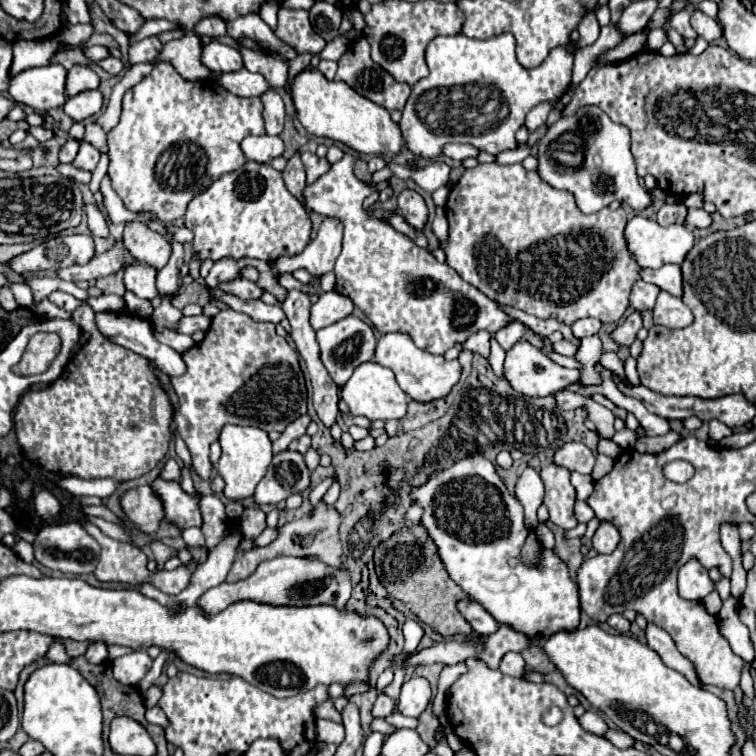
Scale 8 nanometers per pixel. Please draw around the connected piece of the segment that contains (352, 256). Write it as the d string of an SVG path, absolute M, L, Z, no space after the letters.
M344 156L330 170L302 192L304 204L318 214L336 216L344 224L342 252L336 258L336 292L346 294L382 334L410 334L420 350L444 354L456 342L464 342L472 332L498 332L510 318L500 306L468 284L448 264L440 264L430 250L416 246L406 234L396 232L388 222L368 218L364 200L372 192L388 187L387 181L368 186L354 174L352 156Z

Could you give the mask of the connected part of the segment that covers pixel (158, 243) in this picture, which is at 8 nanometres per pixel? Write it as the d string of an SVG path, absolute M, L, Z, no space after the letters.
M132 220L126 224L124 228L124 248L128 248L128 252L142 264L150 264L156 270L160 270L168 258L170 258L170 244L166 242L164 236L160 236L158 232L150 230L144 222L140 220Z

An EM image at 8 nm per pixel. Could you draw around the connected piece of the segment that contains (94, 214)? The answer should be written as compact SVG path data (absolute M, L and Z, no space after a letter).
M88 204L86 206L86 214L88 214L88 228L90 228L90 234L92 236L98 236L98 238L108 238L108 222L104 218L104 214L94 206L94 204Z

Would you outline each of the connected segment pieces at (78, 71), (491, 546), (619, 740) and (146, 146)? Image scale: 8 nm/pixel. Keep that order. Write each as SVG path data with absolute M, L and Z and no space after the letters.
M72 66L68 70L68 78L66 78L66 94L68 96L76 96L84 90L94 90L98 88L100 78L96 76L96 72L88 66Z
M472 454L458 460L452 468L434 474L424 486L414 488L412 496L424 508L422 524L436 542L450 578L500 624L508 624L512 630L538 642L546 642L556 632L578 628L578 588L566 564L552 550L542 552L540 568L516 562L528 536L524 510L506 490L496 474L496 466L482 454Z
M608 730L606 732L606 738L614 744L614 746L618 746L618 748L630 748L632 744L634 744L634 738L630 738L626 732L622 732L622 730Z
M160 62L142 78L134 88L124 94L120 122L108 132L108 176L114 192L122 198L124 206L132 212L150 212L164 224L184 218L188 202L204 192L222 174L242 168L246 156L240 142L250 134L264 134L262 102L260 98L240 98L220 88L212 78L188 82L168 62Z

